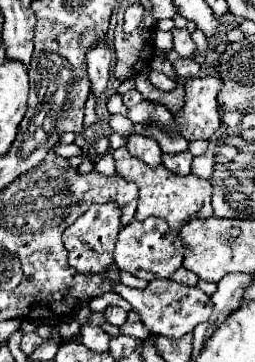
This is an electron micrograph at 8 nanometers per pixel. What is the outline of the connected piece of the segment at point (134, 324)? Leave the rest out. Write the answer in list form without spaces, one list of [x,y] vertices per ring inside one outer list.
[[[130,311],[128,313],[128,321],[120,327],[120,333],[130,335],[130,337],[136,337],[136,339],[142,339],[142,341],[150,337],[150,331],[146,331],[146,325],[142,323],[142,319],[138,319],[138,313],[136,311]]]

